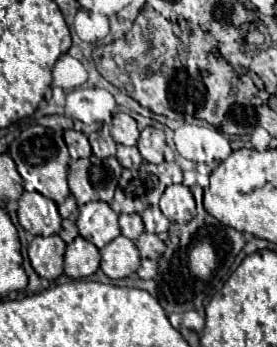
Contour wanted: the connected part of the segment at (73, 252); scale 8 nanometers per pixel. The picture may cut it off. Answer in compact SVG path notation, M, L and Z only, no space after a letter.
M75 237L65 251L65 273L73 279L89 277L99 269L99 259L99 249L93 243L83 237Z

